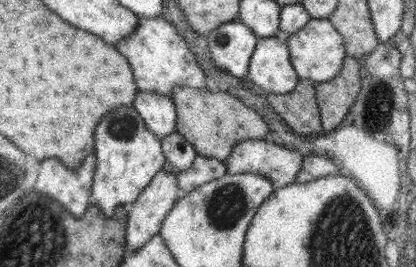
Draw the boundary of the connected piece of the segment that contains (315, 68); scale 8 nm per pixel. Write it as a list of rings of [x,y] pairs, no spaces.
[[[311,18],[303,29],[282,36],[290,51],[290,60],[299,79],[326,82],[333,79],[342,68],[346,49],[342,35],[328,19]]]

